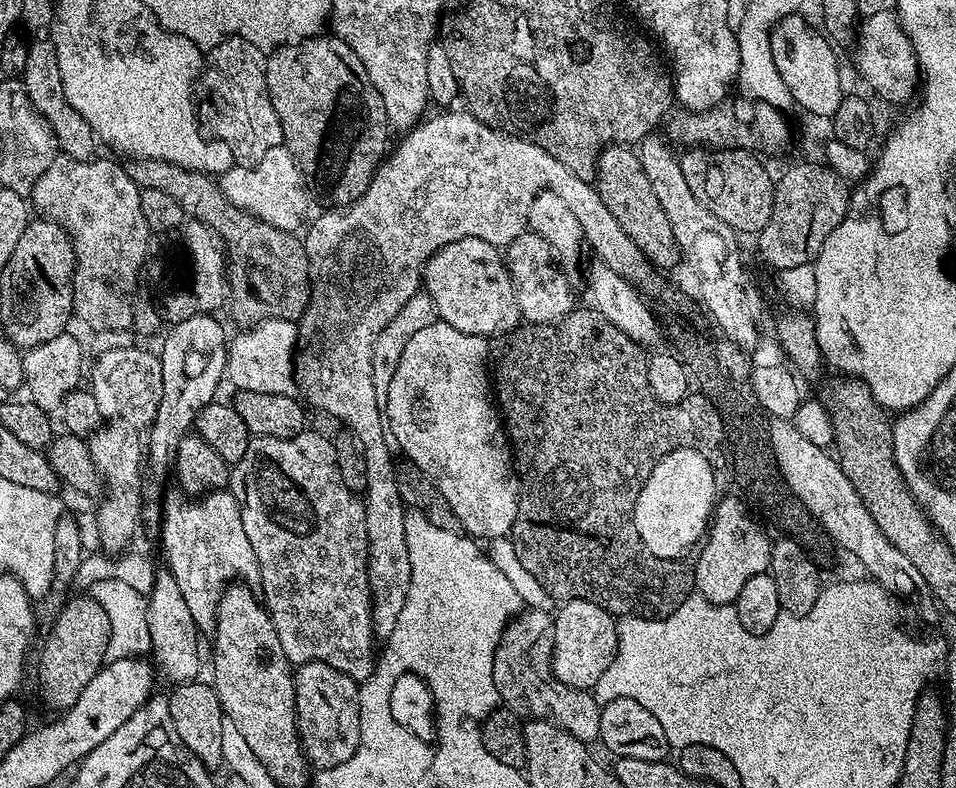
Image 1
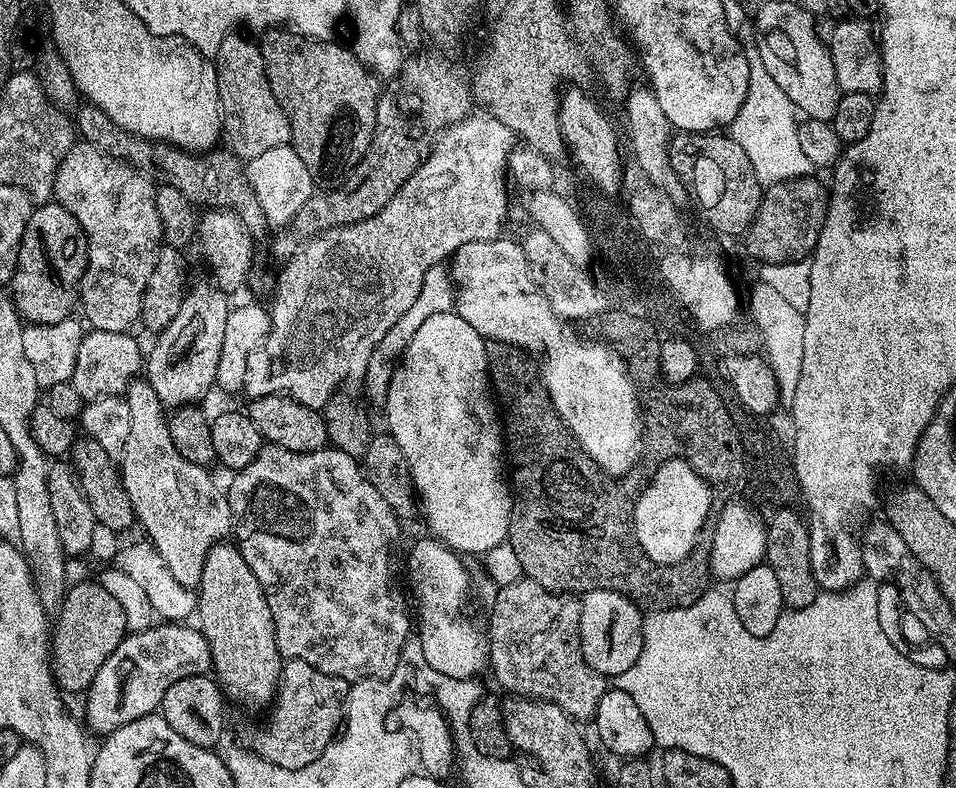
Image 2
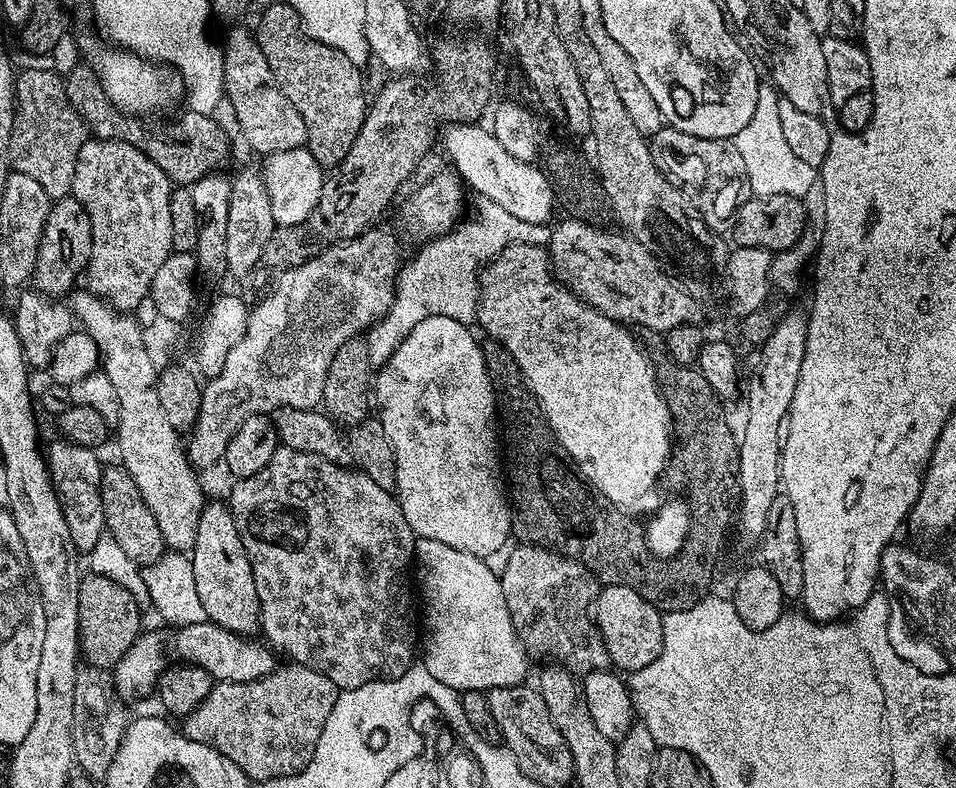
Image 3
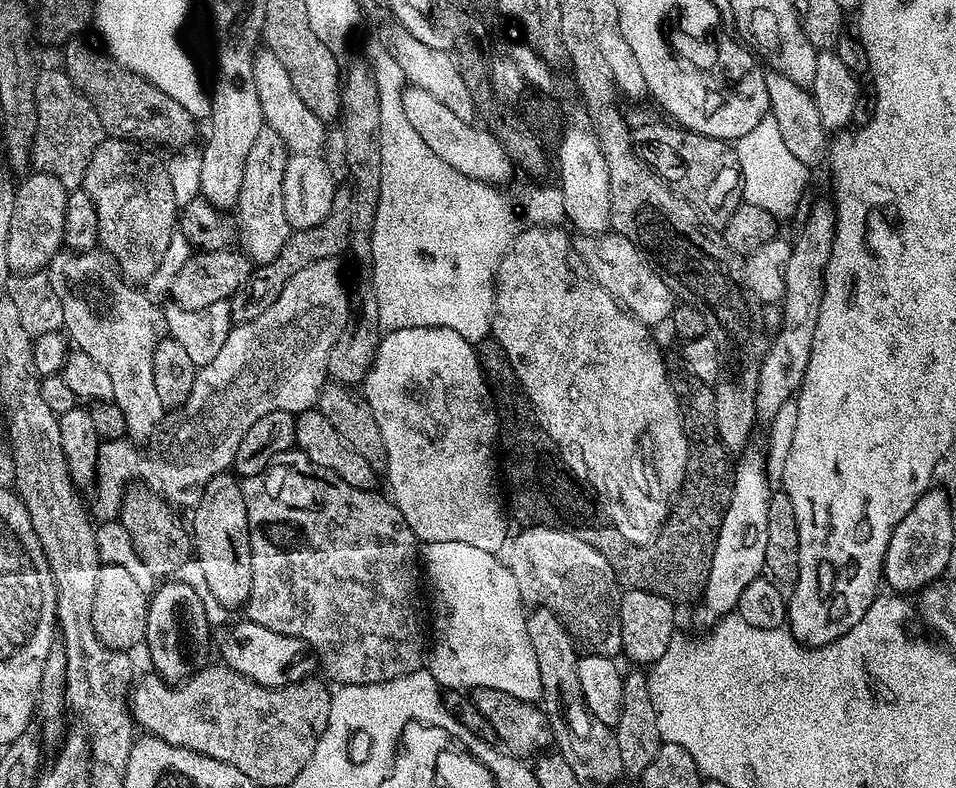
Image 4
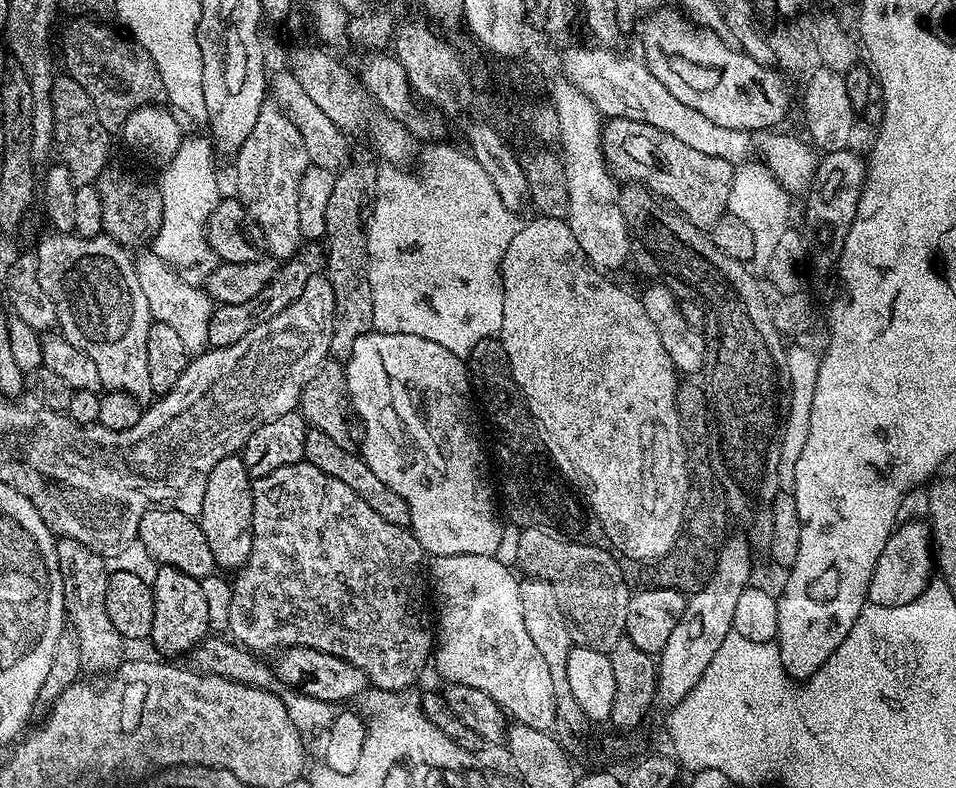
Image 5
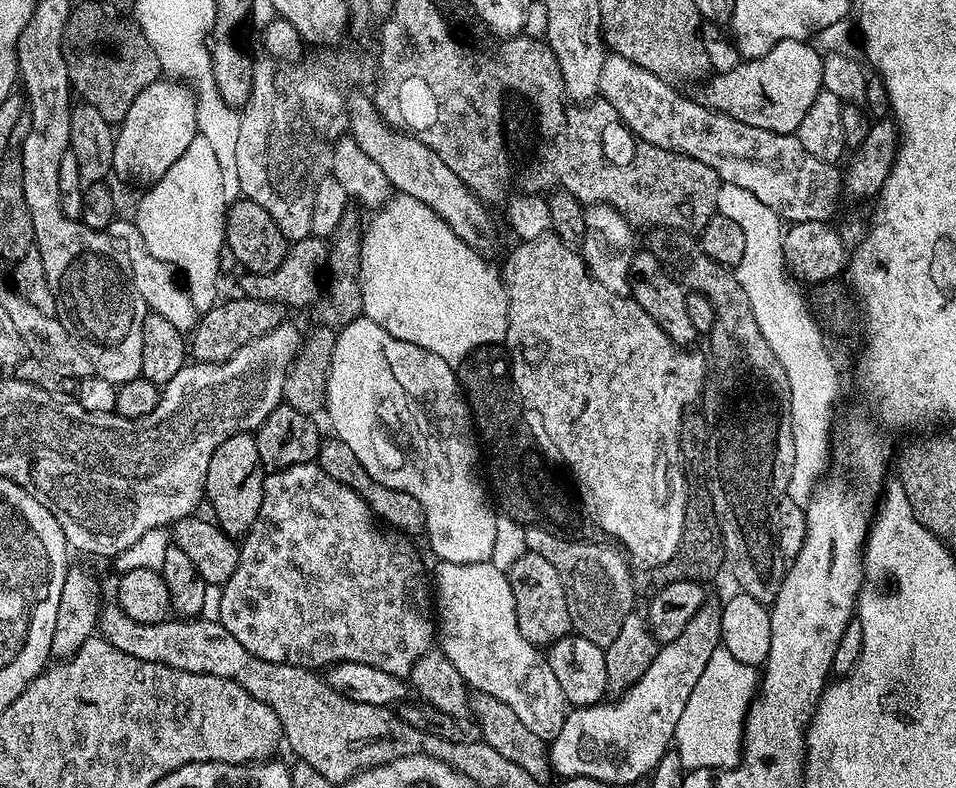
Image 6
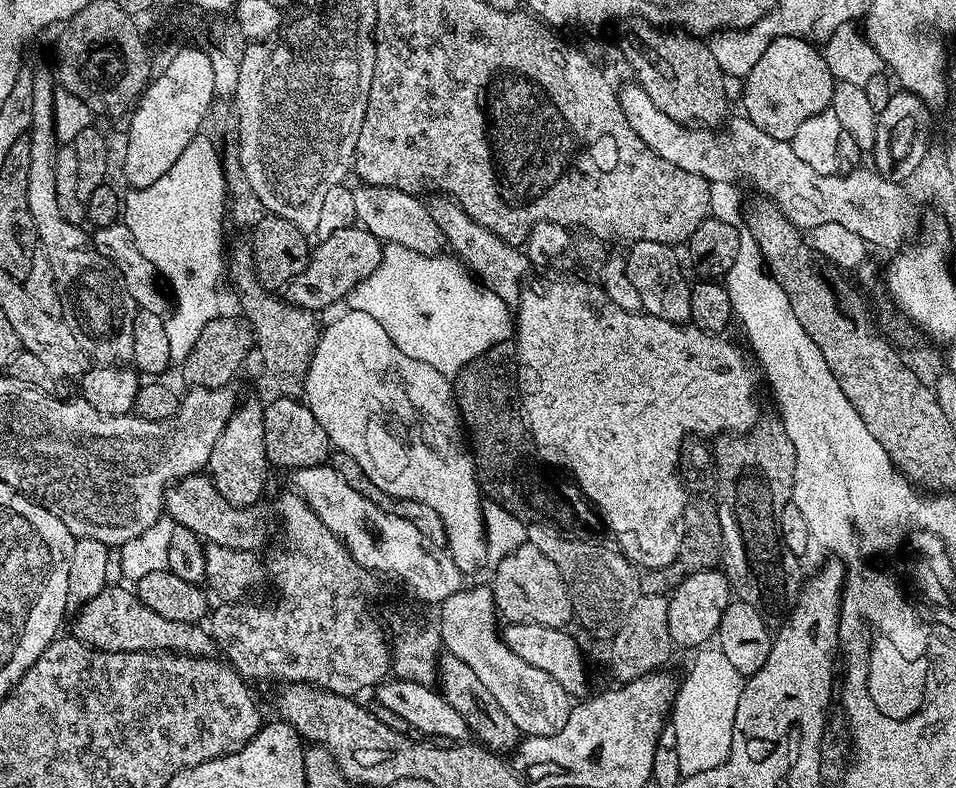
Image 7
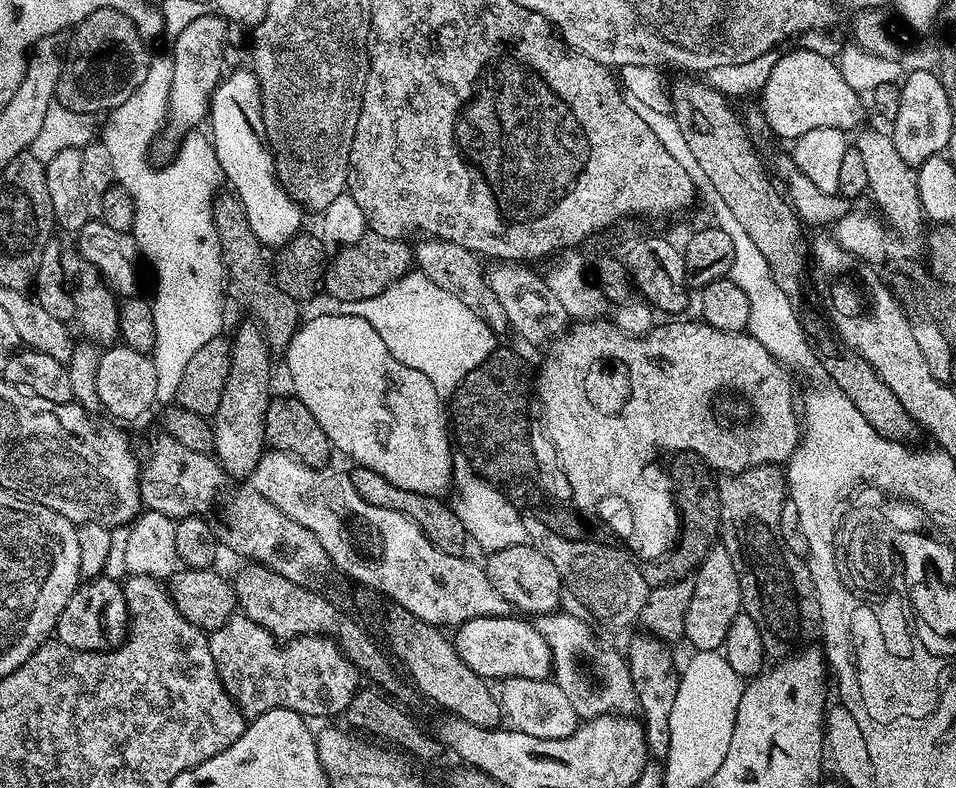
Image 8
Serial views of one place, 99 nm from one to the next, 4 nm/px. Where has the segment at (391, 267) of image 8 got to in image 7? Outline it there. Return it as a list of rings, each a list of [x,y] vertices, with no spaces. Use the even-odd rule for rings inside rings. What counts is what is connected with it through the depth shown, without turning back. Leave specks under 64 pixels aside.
[[[363,226],[334,230],[330,238],[320,240],[317,245],[317,248],[315,245],[311,249],[305,269],[282,289],[282,296],[289,304],[320,314],[331,304],[340,304],[350,294],[350,290],[362,282],[362,278],[378,268],[384,248],[382,241]]]

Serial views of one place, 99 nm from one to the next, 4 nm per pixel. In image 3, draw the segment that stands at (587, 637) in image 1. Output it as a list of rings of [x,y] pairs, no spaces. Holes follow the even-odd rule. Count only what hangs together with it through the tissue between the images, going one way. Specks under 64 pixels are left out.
[[[629,587],[608,589],[600,600],[600,622],[604,627],[604,631],[601,632],[602,642],[608,652],[608,660],[616,663],[615,667],[624,674],[631,674],[650,666],[650,662],[654,662],[654,658],[662,654],[664,617],[658,609],[653,611],[644,602],[641,594],[634,594]]]

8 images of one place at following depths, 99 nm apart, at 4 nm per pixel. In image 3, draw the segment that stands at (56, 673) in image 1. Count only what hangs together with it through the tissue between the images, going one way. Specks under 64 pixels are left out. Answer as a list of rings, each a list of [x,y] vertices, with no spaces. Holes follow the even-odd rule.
[[[85,575],[78,590],[78,618],[80,619],[80,650],[83,659],[91,667],[115,669],[116,663],[134,646],[139,638],[141,605],[134,602],[130,590],[124,590],[118,582],[105,576]]]

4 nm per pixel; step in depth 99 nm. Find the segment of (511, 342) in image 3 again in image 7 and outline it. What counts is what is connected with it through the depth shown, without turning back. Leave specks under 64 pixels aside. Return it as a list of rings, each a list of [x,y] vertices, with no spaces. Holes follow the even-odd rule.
[[[552,279],[556,280],[548,280],[545,284],[536,284],[533,288],[531,288],[531,286],[525,287],[520,293],[519,304],[515,305],[514,308],[514,343],[516,346],[516,359],[518,361],[516,366],[517,380],[522,390],[524,409],[530,413],[530,430],[539,440],[546,442],[548,448],[562,450],[562,454],[569,460],[571,468],[576,468],[578,483],[584,484],[584,489],[586,489],[585,498],[587,498],[589,504],[600,507],[603,515],[609,516],[610,530],[616,532],[619,543],[622,545],[623,551],[626,553],[628,559],[644,570],[661,568],[670,562],[674,562],[679,552],[682,533],[682,525],[678,522],[680,516],[680,488],[676,488],[676,476],[672,476],[672,460],[676,460],[676,440],[680,440],[680,432],[685,432],[688,428],[696,428],[696,432],[701,432],[701,430],[703,432],[716,432],[716,428],[729,428],[730,426],[731,428],[748,428],[748,424],[755,424],[758,413],[756,412],[756,402],[753,400],[752,371],[749,371],[748,366],[744,360],[741,359],[740,353],[733,351],[733,349],[729,347],[726,347],[726,352],[722,352],[722,358],[726,358],[726,366],[722,366],[722,370],[716,370],[716,374],[714,374],[714,370],[712,370],[712,374],[710,374],[708,370],[696,368],[696,364],[694,364],[694,360],[692,360],[692,354],[694,354],[694,344],[698,342],[698,346],[700,346],[700,340],[706,340],[706,332],[702,331],[702,329],[693,326],[691,323],[675,324],[674,322],[666,322],[666,318],[654,318],[643,310],[639,312],[627,312],[626,310],[622,310],[622,306],[614,306],[614,302],[610,302],[610,298],[606,295],[604,289],[600,287],[599,283],[592,282],[592,284],[587,284],[584,280]]]

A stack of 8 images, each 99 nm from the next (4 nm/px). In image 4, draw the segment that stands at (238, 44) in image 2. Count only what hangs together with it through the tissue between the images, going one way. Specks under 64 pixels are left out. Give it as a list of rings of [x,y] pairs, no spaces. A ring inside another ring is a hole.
[[[261,47],[252,57],[252,74],[267,131],[282,138],[289,153],[319,153],[324,144],[325,121],[319,120],[314,110],[310,110],[310,106],[306,106],[306,102],[298,98],[298,90],[294,90],[294,82],[290,82],[286,66],[282,66],[282,62],[274,58],[271,50]]]

